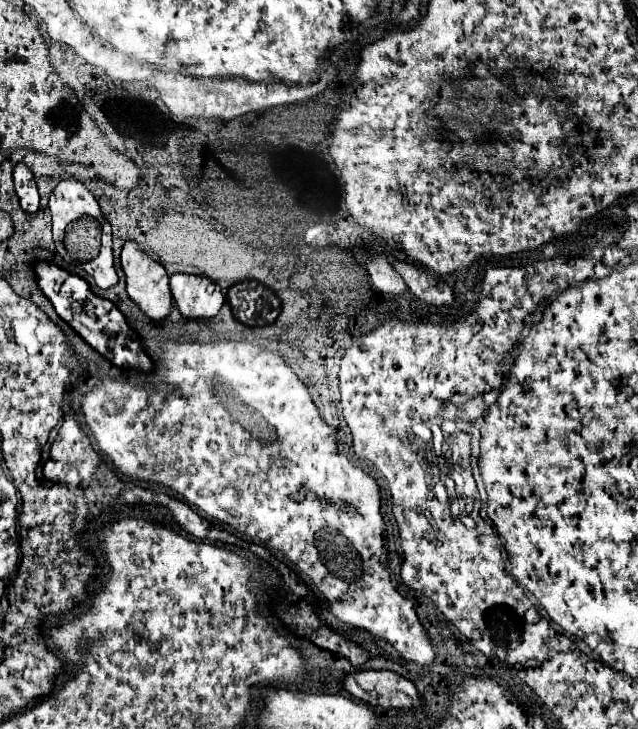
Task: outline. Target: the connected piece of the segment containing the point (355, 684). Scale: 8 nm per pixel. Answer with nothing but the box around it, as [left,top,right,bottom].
[345,671,421,709]

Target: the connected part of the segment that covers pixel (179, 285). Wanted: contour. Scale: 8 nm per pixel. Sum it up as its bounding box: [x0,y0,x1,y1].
[171,275,225,319]

